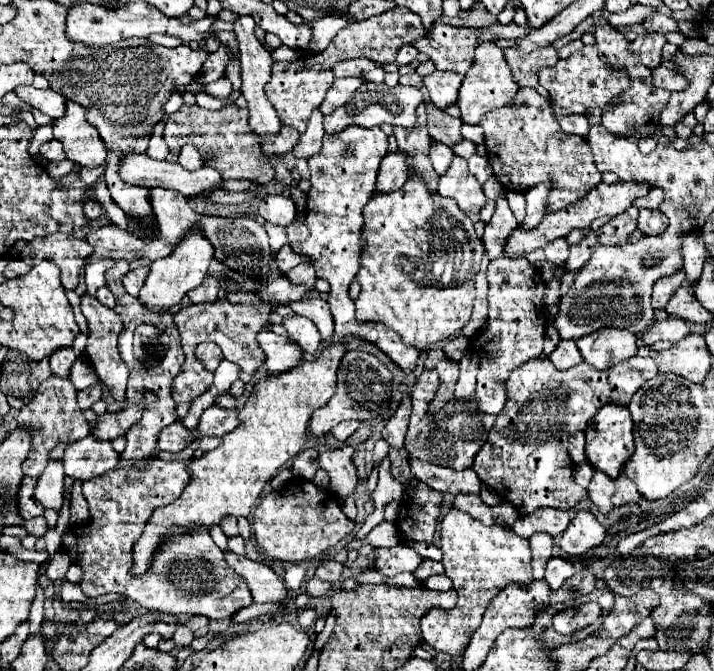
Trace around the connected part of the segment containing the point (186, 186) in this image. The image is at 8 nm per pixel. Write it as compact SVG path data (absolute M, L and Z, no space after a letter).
M144 153L122 155L118 175L122 175L122 181L128 185L140 185L148 189L150 187L176 189L186 197L206 191L210 187L218 187L222 183L220 173L210 167L200 167L198 171L190 173L178 163L154 161Z

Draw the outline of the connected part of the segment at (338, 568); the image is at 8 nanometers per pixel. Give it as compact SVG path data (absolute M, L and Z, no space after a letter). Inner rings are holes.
M324 561L324 565L318 565L318 567L316 567L314 577L322 579L322 581L336 583L336 581L340 581L342 569L344 569L344 565L342 565L342 563L338 563L338 561Z

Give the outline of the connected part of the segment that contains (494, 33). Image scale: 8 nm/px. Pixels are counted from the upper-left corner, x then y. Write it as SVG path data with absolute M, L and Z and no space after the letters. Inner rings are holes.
M442 21L434 23L434 27L430 29L430 35L424 35L422 39L414 41L412 45L426 53L436 69L440 71L456 71L456 73L466 73L472 65L472 59L474 59L474 47L484 43L484 41L494 41L494 39L522 39L530 33L530 25L516 25L514 21L508 23L508 25L500 25L500 23L494 23L490 27L484 27L484 29L462 29L462 27L452 27L452 25L446 25Z

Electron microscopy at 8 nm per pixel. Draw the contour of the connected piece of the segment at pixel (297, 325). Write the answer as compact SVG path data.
M292 315L292 317L284 317L282 321L282 327L286 329L288 337L294 339L304 351L316 355L318 353L318 347L320 347L320 333L316 329L316 325L306 319L306 317L300 317L300 315Z

